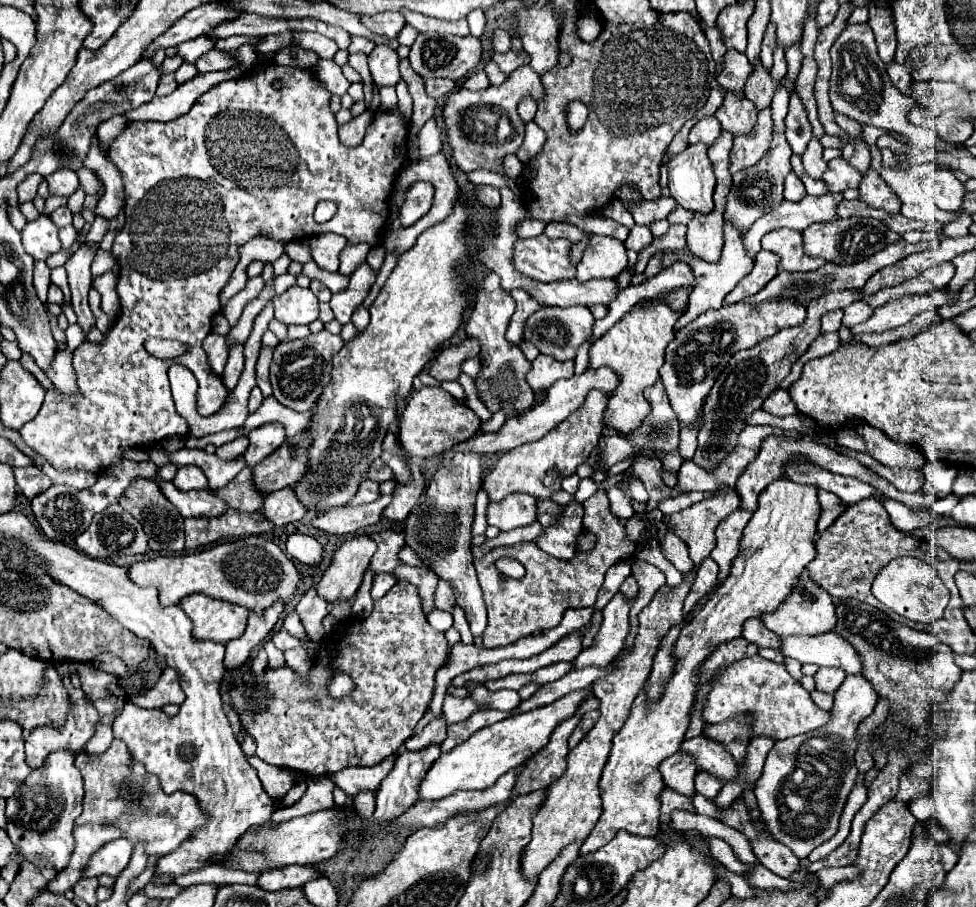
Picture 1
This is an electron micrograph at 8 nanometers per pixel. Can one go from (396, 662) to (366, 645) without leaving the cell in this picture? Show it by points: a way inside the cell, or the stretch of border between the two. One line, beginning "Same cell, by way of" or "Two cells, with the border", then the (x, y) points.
Same cell, by way of (379, 657)

